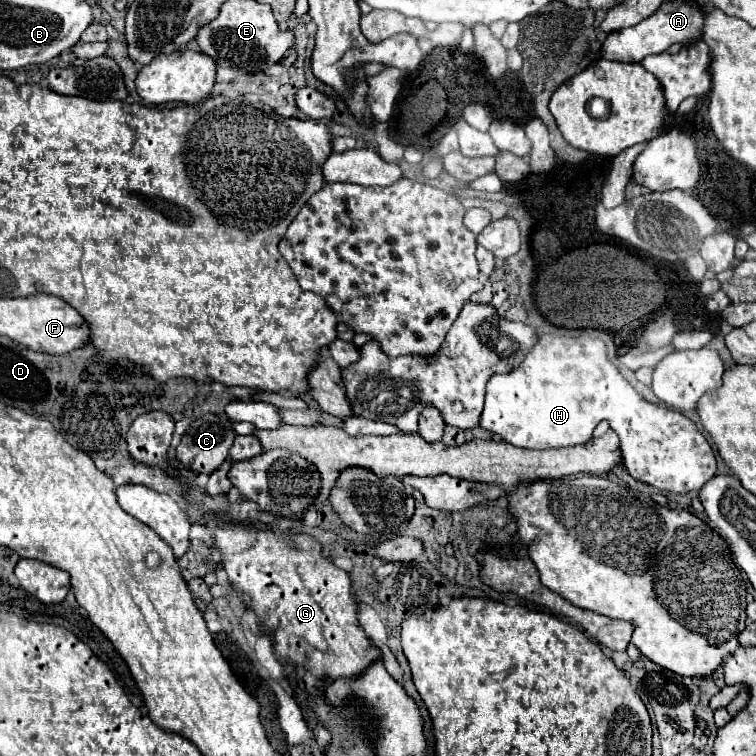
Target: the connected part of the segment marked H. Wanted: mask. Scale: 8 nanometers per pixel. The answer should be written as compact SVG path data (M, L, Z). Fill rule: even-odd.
M575 329L573 337L570 334L568 336L554 336L554 334L542 334L540 338L538 338L538 342L534 344L534 348L526 354L526 360L522 360L520 362L520 366L516 366L512 372L508 372L508 374L494 374L494 376L490 376L490 380L488 380L488 384L486 384L486 406L484 406L484 412L482 412L482 420L480 420L480 428L484 428L484 430L490 430L490 432L496 432L496 434L500 434L502 436L502 440L506 440L506 442L510 442L510 444L514 444L514 446L518 446L518 448L564 448L564 446L578 446L578 444L582 444L582 442L588 442L590 440L590 434L594 432L594 428L598 426L598 422L602 422L602 420L606 420L608 424L610 424L610 428L618 434L618 438L620 438L620 452L622 452L622 460L624 460L624 468L626 468L626 472L634 478L634 480L640 480L640 482L644 482L644 484L650 484L650 486L654 486L654 488L660 488L660 490L664 490L664 492L676 492L676 494L686 494L686 492L698 492L714 474L716 474L716 458L714 458L714 452L712 452L712 446L710 446L710 442L706 440L706 436L698 430L698 426L690 420L690 418L686 418L684 414L680 414L680 412L674 412L674 410L670 410L670 408L664 408L664 406L656 406L656 404L650 404L648 400L644 400L640 394L636 394L636 390L630 386L630 382L620 374L620 370L618 370L618 366L616 364L612 364L610 362L610 358L608 357L608 351L610 352L610 348L614 346L616 348L616 355L617 354L617 347L614 344L611 336L602 332L604 334L604 340L608 340L608 344L604 344L600 338L596 338L596 334L600 334L600 330L597 329Z

